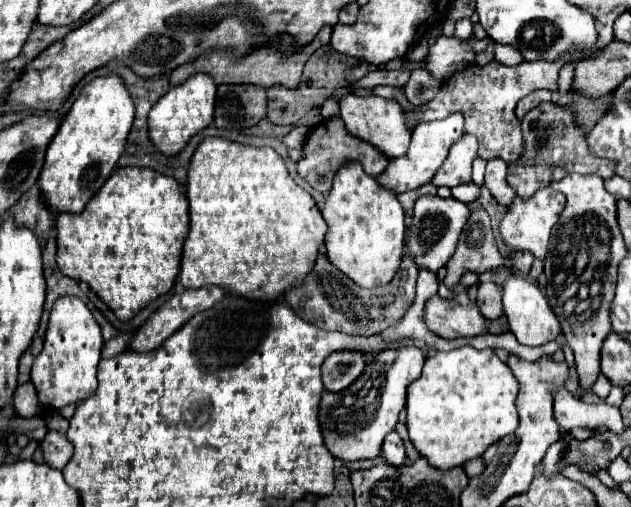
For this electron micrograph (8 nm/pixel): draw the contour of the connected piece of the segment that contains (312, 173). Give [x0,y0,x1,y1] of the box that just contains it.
[296,118,388,194]

